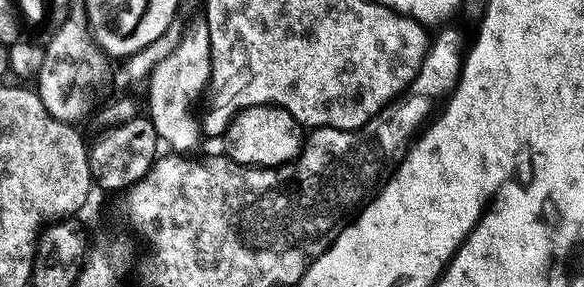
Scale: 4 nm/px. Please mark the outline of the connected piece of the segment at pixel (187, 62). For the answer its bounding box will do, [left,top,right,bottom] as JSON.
[145,19,211,155]

